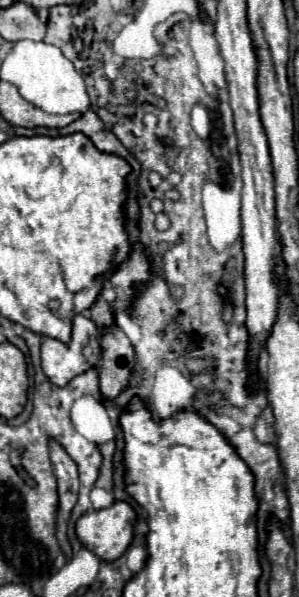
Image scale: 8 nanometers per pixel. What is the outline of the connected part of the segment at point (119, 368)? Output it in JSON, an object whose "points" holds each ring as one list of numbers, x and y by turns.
{"points":[[116,324,112,328,114,334,102,336,100,394,106,400,114,400,128,388,136,366,136,356,130,340]]}

